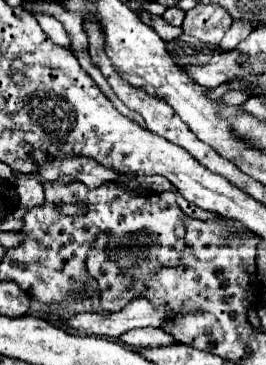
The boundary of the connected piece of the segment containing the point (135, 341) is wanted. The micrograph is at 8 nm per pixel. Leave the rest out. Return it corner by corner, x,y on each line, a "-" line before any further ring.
140,328
130,330
120,336
124,344
130,344
134,348
154,348
154,346
174,346
176,338
172,338
162,328

